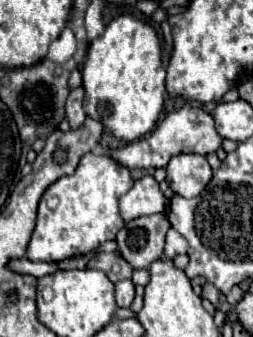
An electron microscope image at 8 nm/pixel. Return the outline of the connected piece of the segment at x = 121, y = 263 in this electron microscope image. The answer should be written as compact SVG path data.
M97 252L91 258L89 266L95 268L95 270L105 272L111 282L119 282L119 280L125 280L125 278L131 278L131 274L133 274L131 264L125 262L117 252Z

